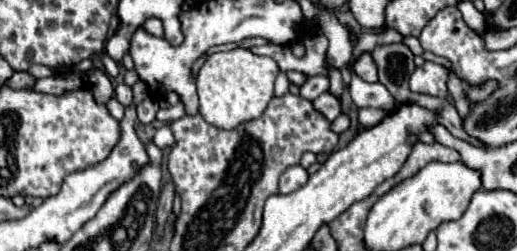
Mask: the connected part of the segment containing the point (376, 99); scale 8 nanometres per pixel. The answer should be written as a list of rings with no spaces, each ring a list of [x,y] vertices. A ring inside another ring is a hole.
[[[352,75],[350,95],[356,107],[374,107],[382,109],[384,113],[392,113],[396,109],[396,99],[382,83],[366,83],[356,75]]]

